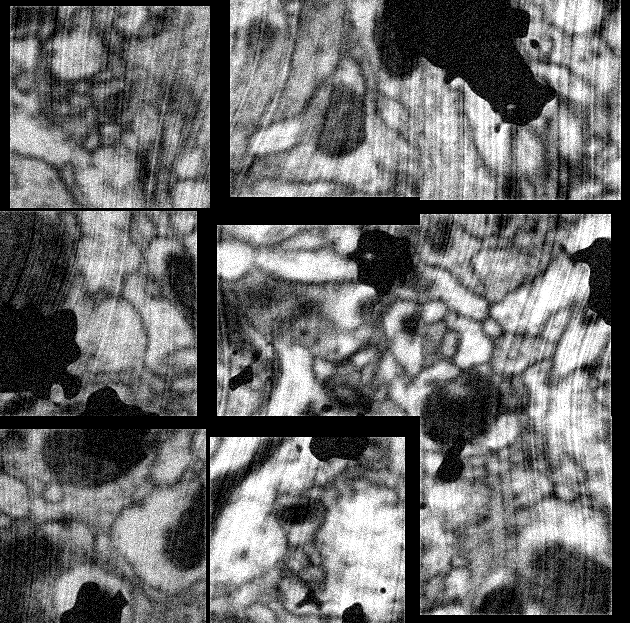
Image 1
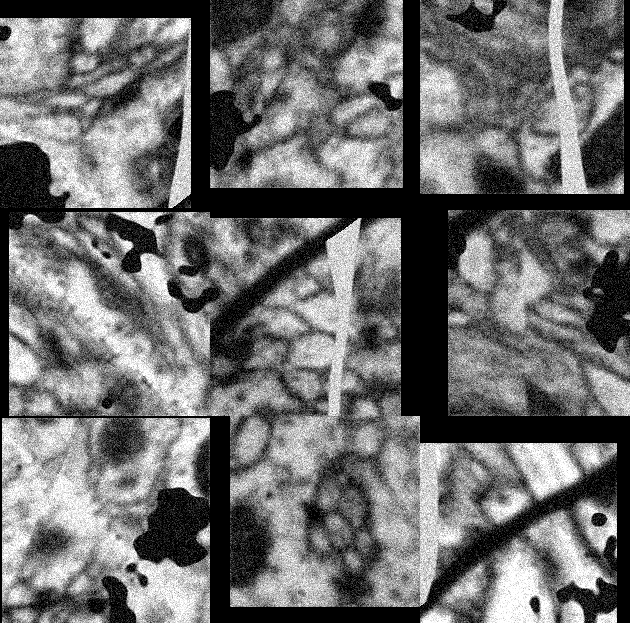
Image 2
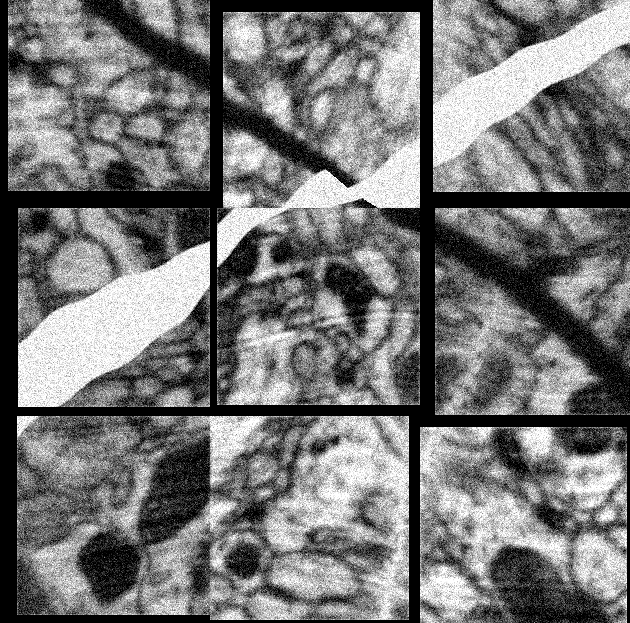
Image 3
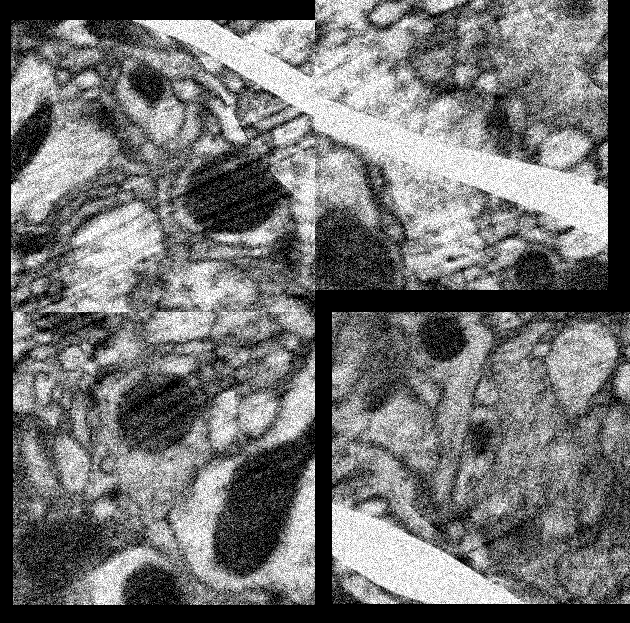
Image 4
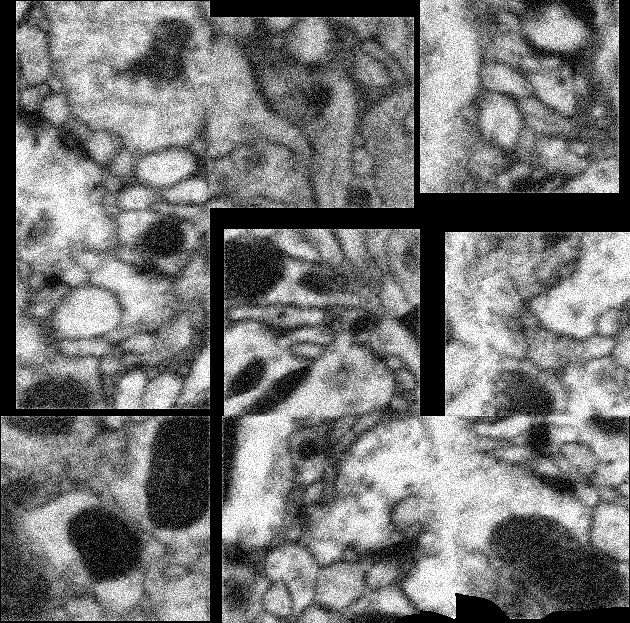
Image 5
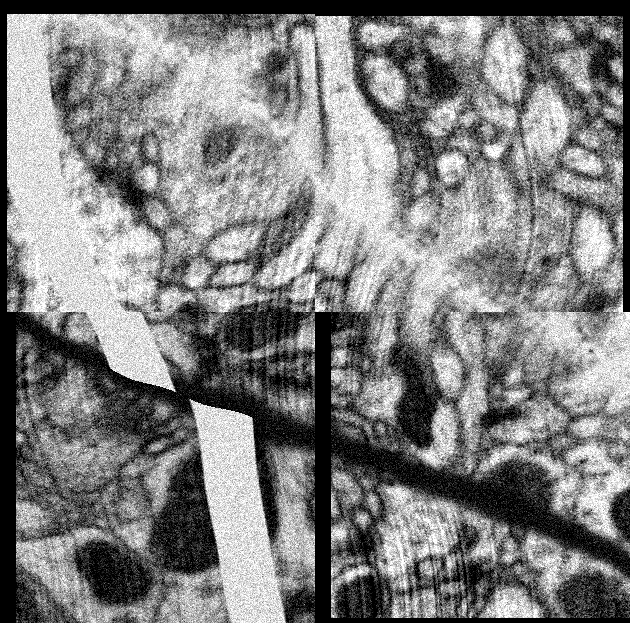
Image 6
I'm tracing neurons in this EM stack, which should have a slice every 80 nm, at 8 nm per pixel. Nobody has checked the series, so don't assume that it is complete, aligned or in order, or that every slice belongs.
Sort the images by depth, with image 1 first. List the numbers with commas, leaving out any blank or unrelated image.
1, 4, 5, 3, 6, 2

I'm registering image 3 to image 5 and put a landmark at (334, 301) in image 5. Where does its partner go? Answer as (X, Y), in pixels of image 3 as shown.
(309, 263)

